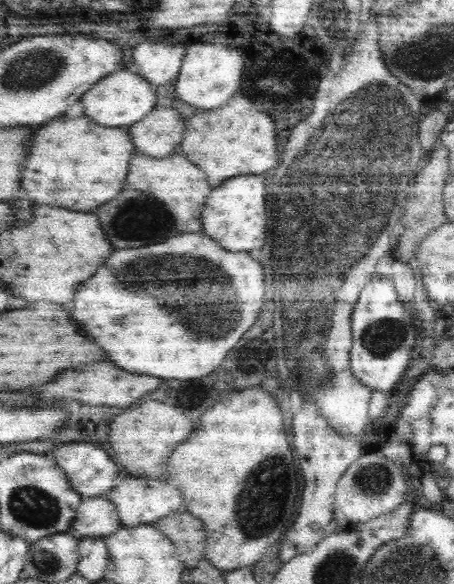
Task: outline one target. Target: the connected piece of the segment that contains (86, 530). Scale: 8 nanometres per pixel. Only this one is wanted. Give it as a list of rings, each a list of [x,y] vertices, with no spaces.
[[[86,497],[82,499],[73,524],[66,532],[77,540],[87,537],[109,536],[122,527],[119,511],[107,497]]]

